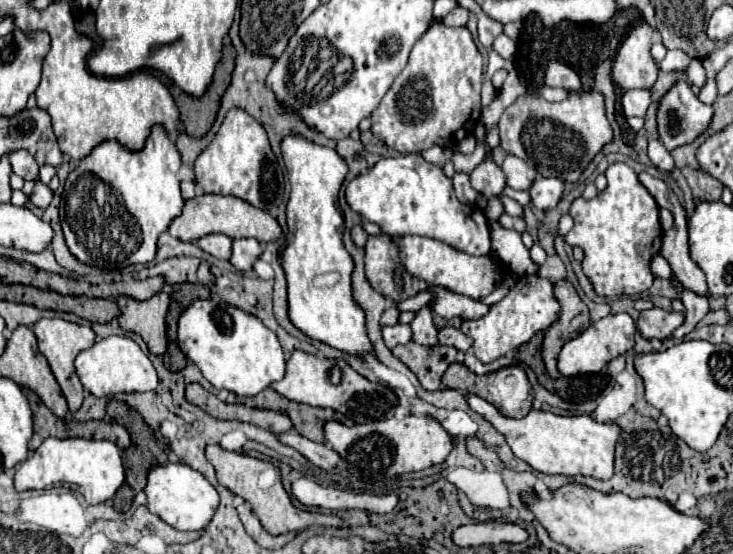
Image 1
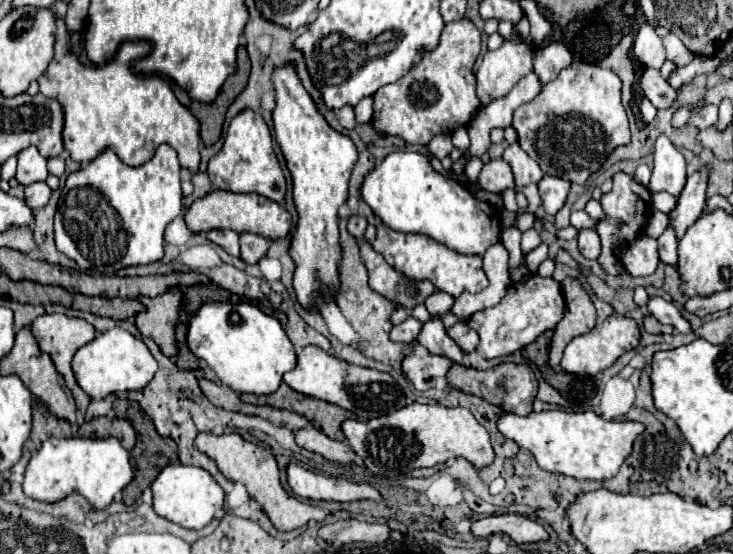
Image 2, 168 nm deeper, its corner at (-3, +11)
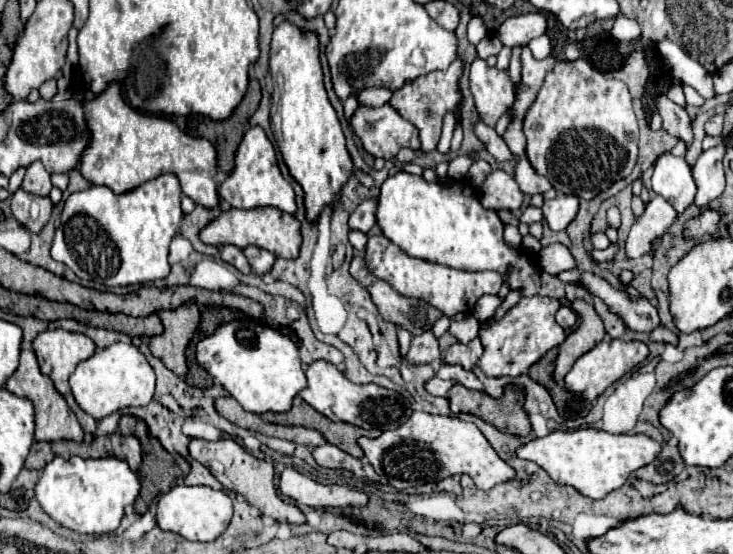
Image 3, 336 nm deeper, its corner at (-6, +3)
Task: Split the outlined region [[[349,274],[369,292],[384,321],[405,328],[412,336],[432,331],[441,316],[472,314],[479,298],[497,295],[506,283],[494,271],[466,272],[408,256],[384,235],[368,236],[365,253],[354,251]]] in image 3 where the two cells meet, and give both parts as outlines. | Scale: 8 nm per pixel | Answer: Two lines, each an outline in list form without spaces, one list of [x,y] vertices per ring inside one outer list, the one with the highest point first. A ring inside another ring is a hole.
[[[384,235],[368,236],[364,261],[367,270],[375,278],[387,282],[401,296],[424,300],[449,319],[457,314],[472,314],[479,298],[490,294],[497,295],[506,283],[506,279],[494,271],[466,272],[412,258]]]
[[[354,251],[353,259],[351,259],[349,265],[349,274],[367,289],[372,302],[374,302],[378,313],[381,314],[380,316],[383,317],[384,321],[392,322],[392,324],[397,325],[397,327],[405,328],[405,330],[409,331],[412,336],[420,336],[423,332],[432,331],[436,320],[439,320],[441,316],[444,316],[441,314],[440,310],[427,304],[424,300],[401,296],[401,294],[397,293],[396,290],[393,290],[393,287],[389,286],[387,282],[375,278],[375,276],[367,270],[364,261],[364,253],[362,252]]]

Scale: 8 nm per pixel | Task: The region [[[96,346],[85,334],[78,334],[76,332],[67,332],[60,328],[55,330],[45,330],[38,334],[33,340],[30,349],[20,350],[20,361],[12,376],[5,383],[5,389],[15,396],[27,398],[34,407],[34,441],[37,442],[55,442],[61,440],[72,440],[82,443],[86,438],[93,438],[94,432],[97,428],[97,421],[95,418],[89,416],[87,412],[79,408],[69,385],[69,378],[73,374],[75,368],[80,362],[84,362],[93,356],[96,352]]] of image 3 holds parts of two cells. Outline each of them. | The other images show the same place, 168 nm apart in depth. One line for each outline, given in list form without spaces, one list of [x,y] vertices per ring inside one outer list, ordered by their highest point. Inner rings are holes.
[[[56,328],[55,330],[45,330],[38,334],[35,340],[33,340],[31,348],[37,357],[37,363],[39,363],[41,373],[51,378],[55,389],[65,398],[67,406],[75,413],[85,438],[93,438],[97,428],[97,421],[95,421],[95,418],[89,416],[87,412],[83,411],[82,408],[79,408],[79,405],[75,402],[75,398],[73,398],[73,393],[69,385],[69,378],[71,374],[73,374],[75,368],[77,368],[77,365],[91,358],[94,352],[96,352],[97,349],[93,340],[85,336],[85,334],[67,332],[67,330]]]
[[[32,348],[20,350],[20,361],[17,370],[5,383],[5,389],[11,394],[15,394],[15,396],[27,398],[33,404],[34,441],[48,443],[72,440],[82,443],[86,439],[75,413],[67,406],[65,398],[55,389],[51,378],[41,373],[37,357]]]

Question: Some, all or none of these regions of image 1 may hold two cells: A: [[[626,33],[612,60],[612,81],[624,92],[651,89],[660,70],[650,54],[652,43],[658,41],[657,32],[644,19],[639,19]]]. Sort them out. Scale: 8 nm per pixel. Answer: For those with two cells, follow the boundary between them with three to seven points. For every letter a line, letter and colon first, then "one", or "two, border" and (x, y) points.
A: one

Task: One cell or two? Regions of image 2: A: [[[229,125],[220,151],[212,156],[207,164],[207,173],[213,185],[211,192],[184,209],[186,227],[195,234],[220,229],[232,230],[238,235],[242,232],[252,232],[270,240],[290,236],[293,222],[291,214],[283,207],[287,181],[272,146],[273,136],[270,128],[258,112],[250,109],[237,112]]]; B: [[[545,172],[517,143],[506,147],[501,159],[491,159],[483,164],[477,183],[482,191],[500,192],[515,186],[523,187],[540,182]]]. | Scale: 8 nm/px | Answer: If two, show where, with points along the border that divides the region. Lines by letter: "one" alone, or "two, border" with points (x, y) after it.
A: two, border (213, 187), (237, 192), (259, 193), (282, 205)
B: two, border (501, 159), (508, 164), (515, 185)

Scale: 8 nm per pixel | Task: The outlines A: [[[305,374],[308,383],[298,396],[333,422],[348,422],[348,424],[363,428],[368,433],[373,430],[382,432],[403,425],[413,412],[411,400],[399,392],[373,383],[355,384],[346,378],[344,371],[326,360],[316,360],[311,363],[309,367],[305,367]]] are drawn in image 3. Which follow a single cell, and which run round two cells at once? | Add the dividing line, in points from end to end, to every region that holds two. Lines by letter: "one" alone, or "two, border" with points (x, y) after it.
A: one

